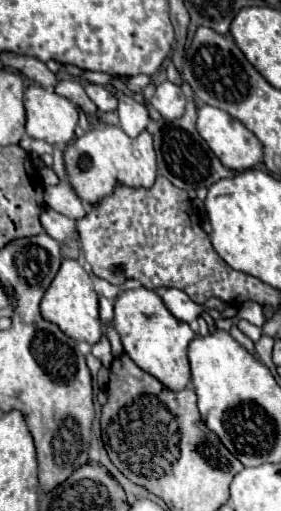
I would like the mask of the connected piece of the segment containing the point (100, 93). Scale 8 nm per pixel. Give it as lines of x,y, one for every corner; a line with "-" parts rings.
85,84
85,92
101,112
109,112
117,108
117,98
109,92
109,88
99,84

